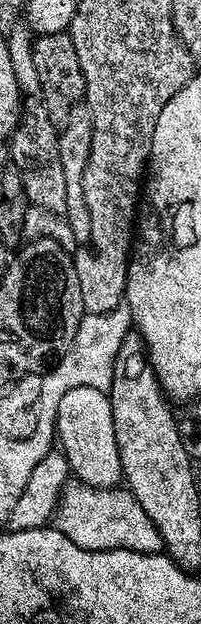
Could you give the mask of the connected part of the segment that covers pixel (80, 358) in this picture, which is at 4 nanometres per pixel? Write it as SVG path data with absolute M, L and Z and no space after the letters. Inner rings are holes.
M123 303L107 314L86 313L80 319L80 327L76 331L76 339L72 339L72 347L67 353L57 358L56 364L49 370L48 405L50 409L58 410L60 399L72 391L72 387L91 385L105 390L112 383L116 357L120 351L120 343L124 343L124 335L132 332L132 318L129 305ZM55 368L55 369L54 369ZM54 369L54 370L53 370Z

